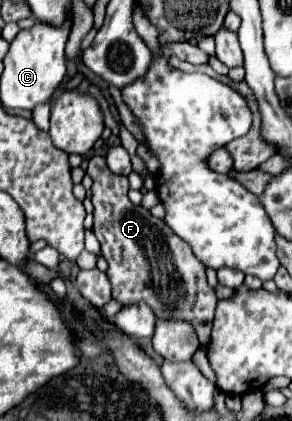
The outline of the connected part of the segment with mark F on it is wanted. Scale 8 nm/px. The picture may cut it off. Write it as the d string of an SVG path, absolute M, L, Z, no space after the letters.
M92 156L86 174L94 180L92 230L100 242L100 252L108 262L106 274L112 284L114 300L122 306L146 302L156 318L176 318L192 324L204 346L210 340L214 308L218 302L206 282L206 266L190 252L190 244L176 236L164 220L152 218L150 210L130 202L128 178L110 172L104 156Z

